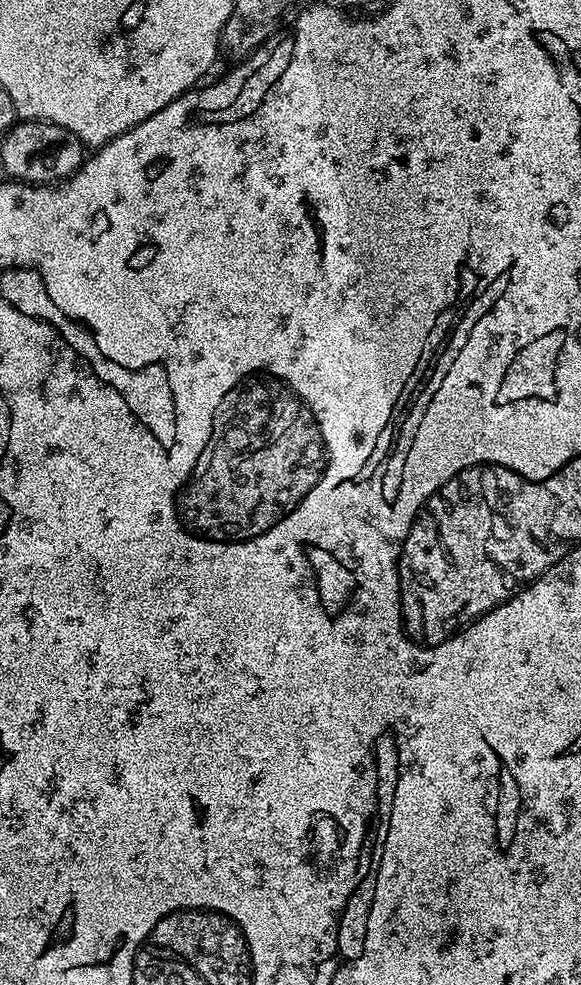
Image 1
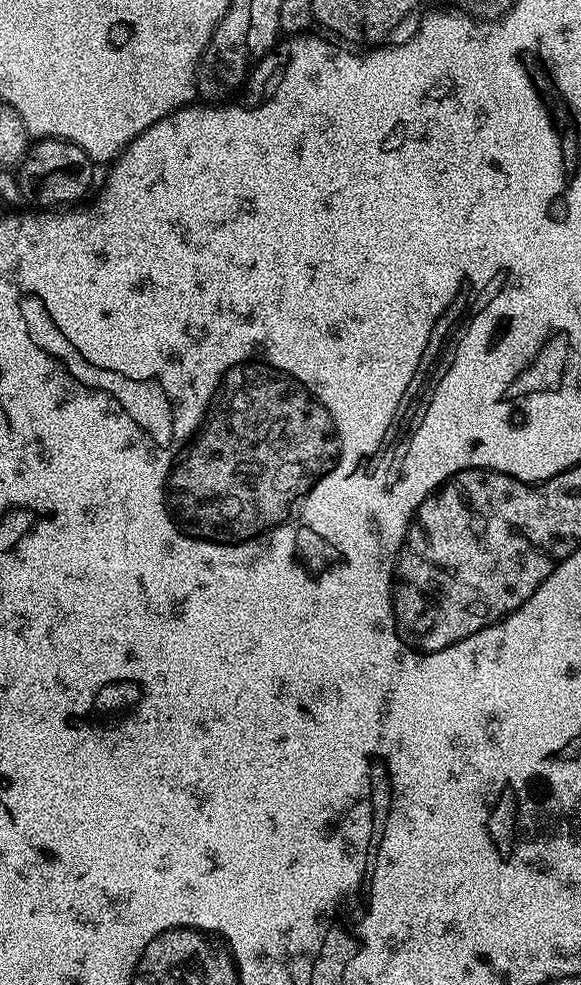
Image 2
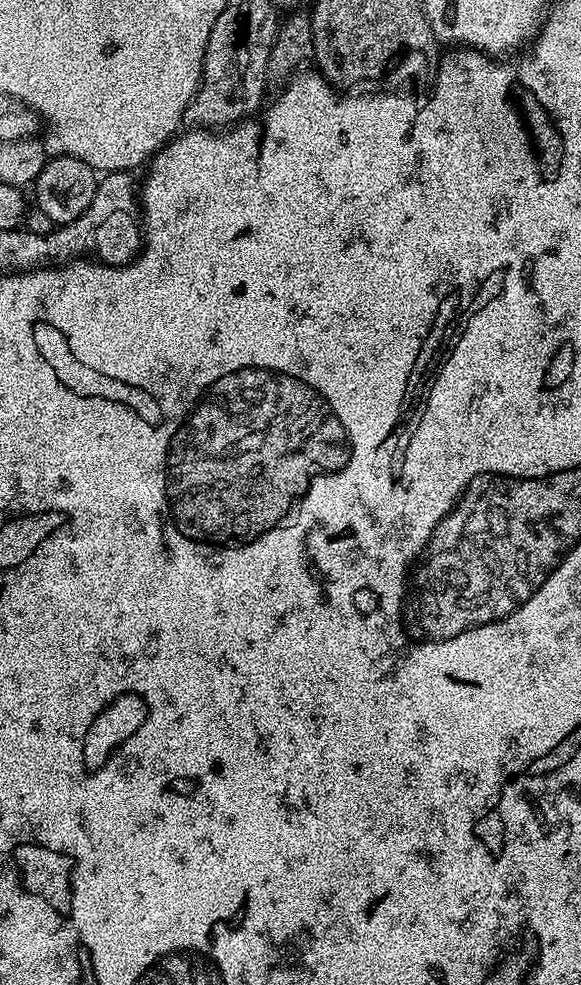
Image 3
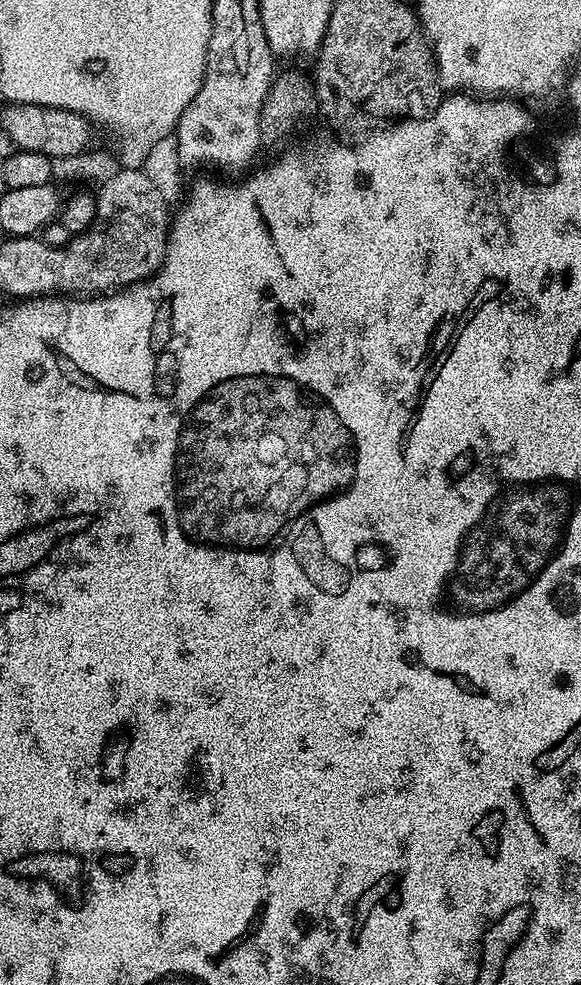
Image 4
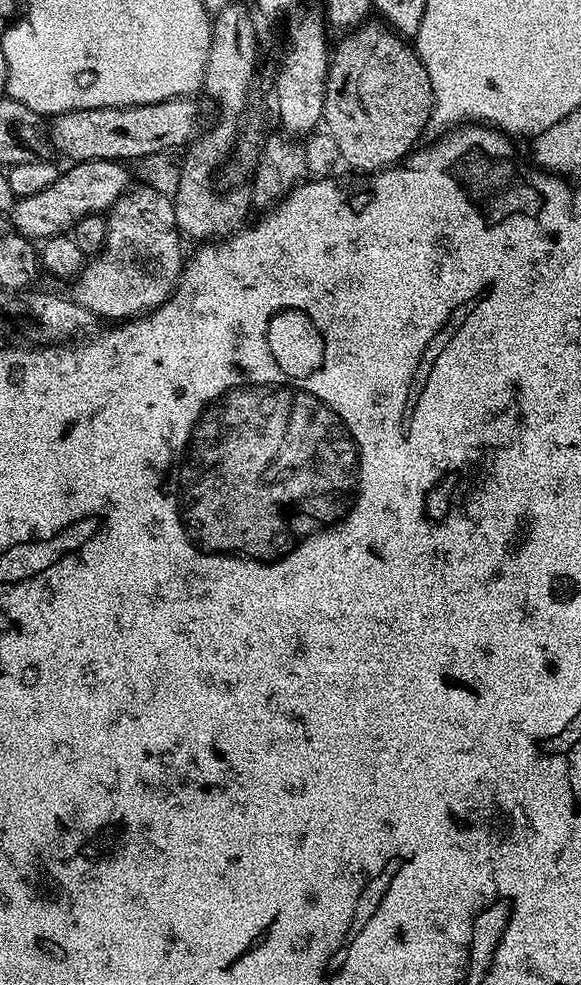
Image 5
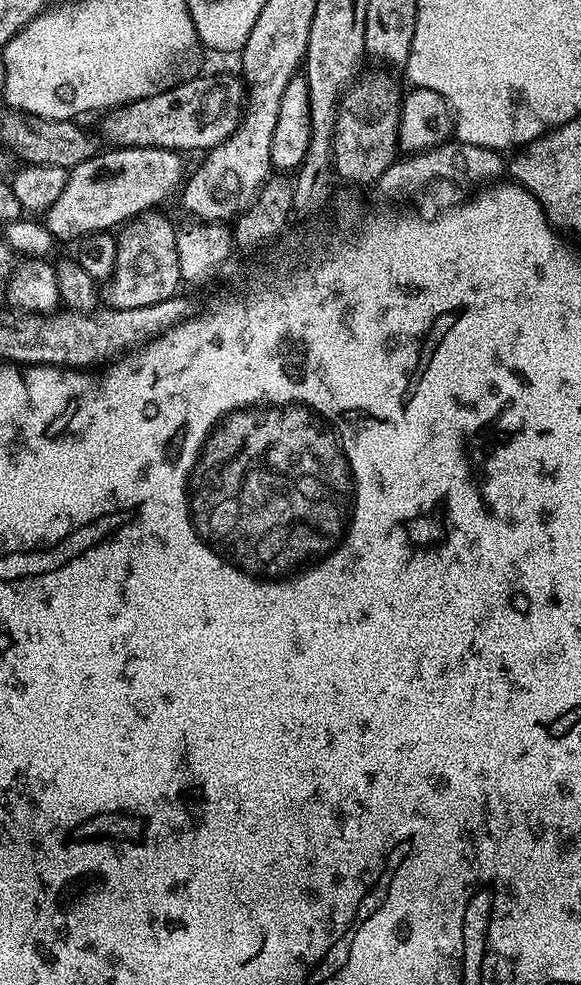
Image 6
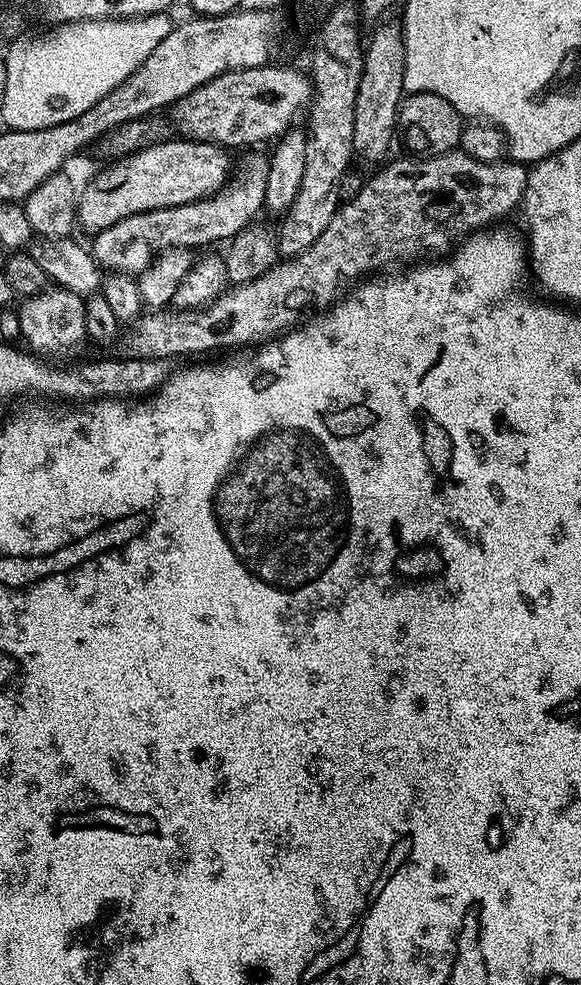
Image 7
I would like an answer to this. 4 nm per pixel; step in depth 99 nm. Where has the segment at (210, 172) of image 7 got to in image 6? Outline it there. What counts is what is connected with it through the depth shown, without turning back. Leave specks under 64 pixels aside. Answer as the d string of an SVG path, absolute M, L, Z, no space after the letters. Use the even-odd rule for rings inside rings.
M112 148L101 151L69 171L62 198L58 198L58 202L43 213L42 223L58 242L79 242L91 232L119 229L129 220L159 209L159 204L167 196L175 192L177 195L186 180L184 160L181 153L165 148Z

